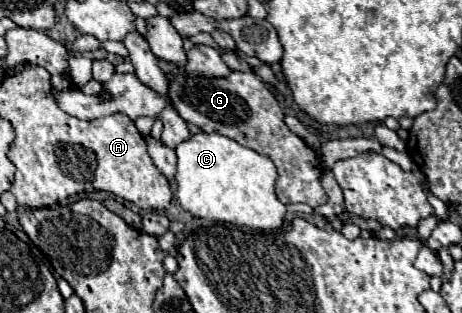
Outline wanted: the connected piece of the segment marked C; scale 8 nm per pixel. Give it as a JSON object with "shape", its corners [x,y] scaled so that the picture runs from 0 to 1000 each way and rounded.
{"shape":[[[422,425],[383,463],[383,642],[418,693],[604,738],[621,661],[595,629],[591,514],[478,425]]]}

